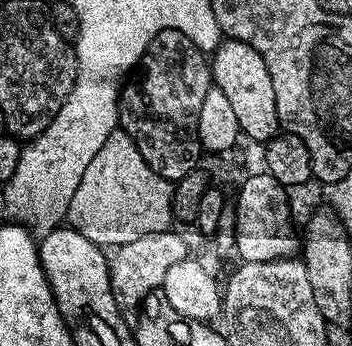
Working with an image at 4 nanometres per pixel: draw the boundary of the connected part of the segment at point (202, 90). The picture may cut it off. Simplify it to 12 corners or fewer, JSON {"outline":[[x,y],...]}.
{"outline":[[158,31],[122,88],[119,127],[149,169],[200,166],[211,64]]}

